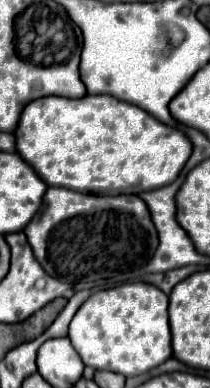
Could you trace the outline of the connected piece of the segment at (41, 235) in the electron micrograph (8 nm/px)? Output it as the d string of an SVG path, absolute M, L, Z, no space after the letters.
M47 188L39 214L23 228L41 268L63 282L95 282L147 264L157 248L151 214L139 196L95 196Z

